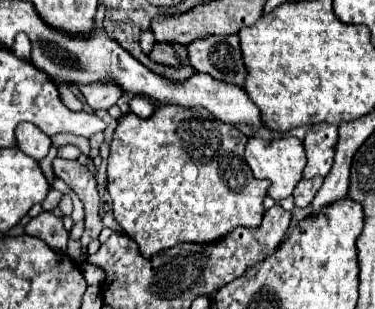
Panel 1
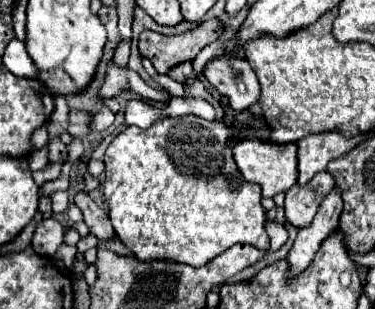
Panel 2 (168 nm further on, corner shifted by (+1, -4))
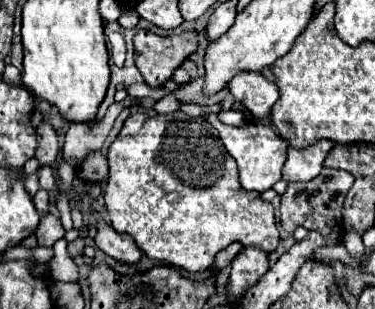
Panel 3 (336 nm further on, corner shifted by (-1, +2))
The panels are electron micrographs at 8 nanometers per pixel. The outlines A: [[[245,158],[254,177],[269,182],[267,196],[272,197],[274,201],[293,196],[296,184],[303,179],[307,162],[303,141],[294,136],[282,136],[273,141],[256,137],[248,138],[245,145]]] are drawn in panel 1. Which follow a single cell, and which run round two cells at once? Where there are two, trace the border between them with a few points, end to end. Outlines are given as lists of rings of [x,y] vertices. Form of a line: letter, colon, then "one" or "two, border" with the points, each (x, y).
A: one

